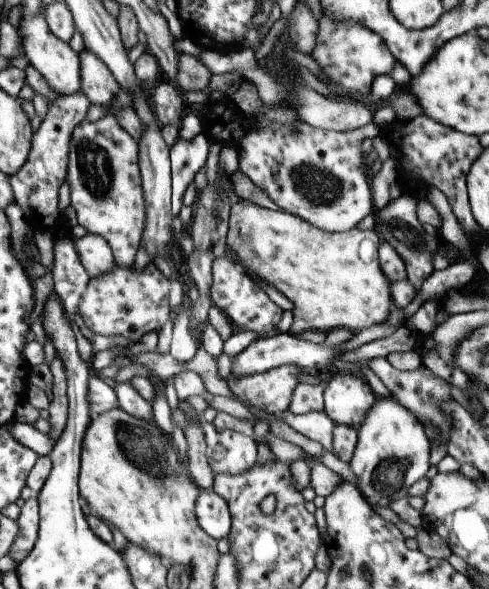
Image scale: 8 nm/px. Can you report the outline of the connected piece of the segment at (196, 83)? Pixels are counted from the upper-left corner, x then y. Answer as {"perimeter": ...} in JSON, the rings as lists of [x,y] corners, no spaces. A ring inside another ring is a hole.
{"perimeter":[[[179,53],[177,57],[177,72],[173,83],[182,92],[201,92],[209,86],[211,73],[195,57]]]}

